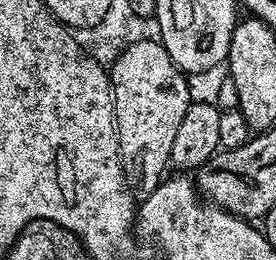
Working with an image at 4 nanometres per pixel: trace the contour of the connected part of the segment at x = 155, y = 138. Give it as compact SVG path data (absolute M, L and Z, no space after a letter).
M143 39L125 47L115 62L110 65L112 82L112 114L116 116L116 142L120 144L120 162L124 172L124 182L137 198L143 199L160 186L165 176L164 168L169 168L174 147L174 135L178 135L178 127L182 127L182 119L194 94L188 90L189 78L170 59L166 47L159 40Z

